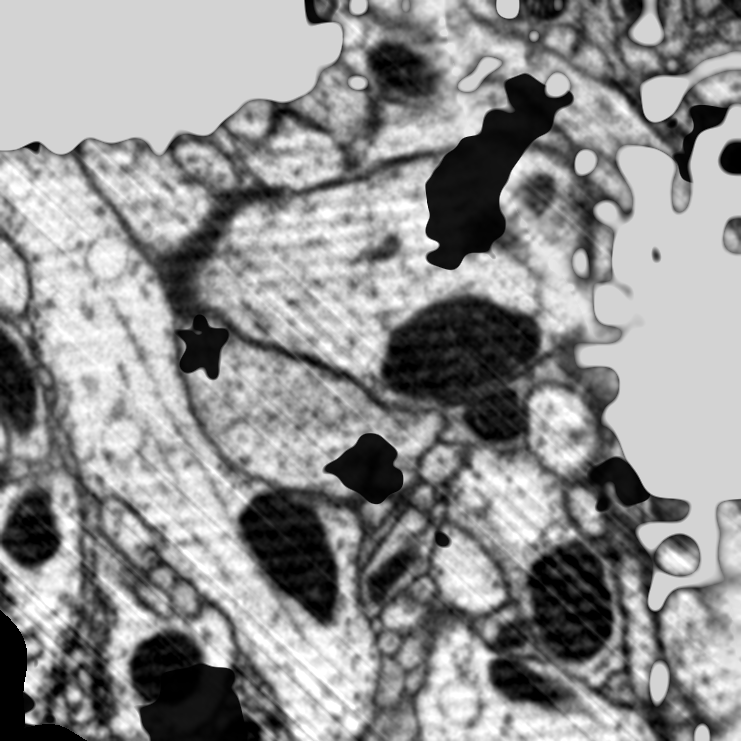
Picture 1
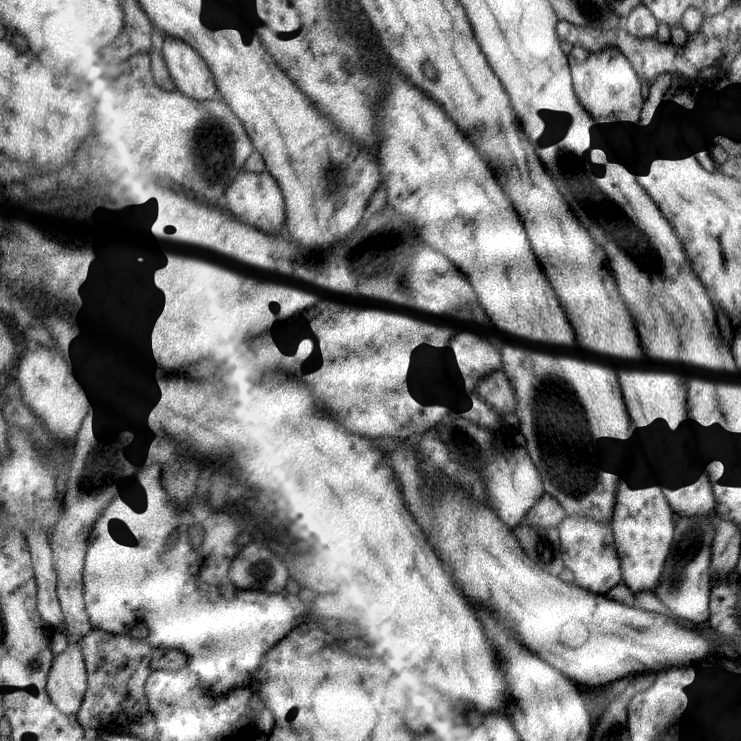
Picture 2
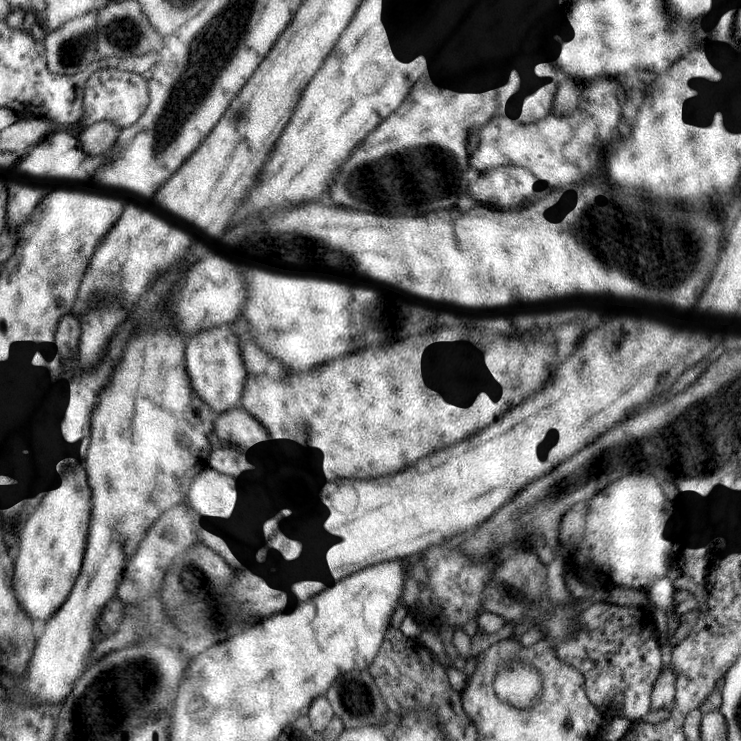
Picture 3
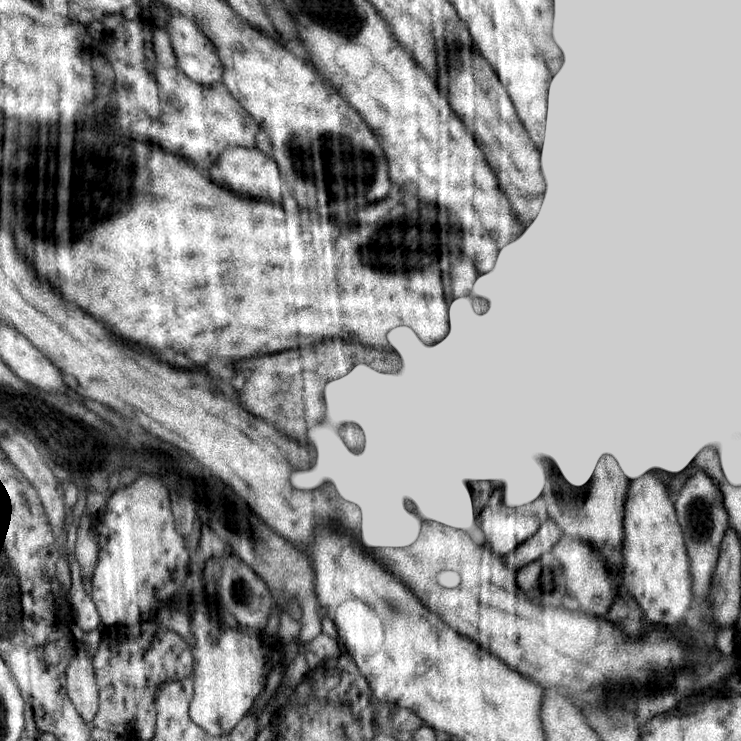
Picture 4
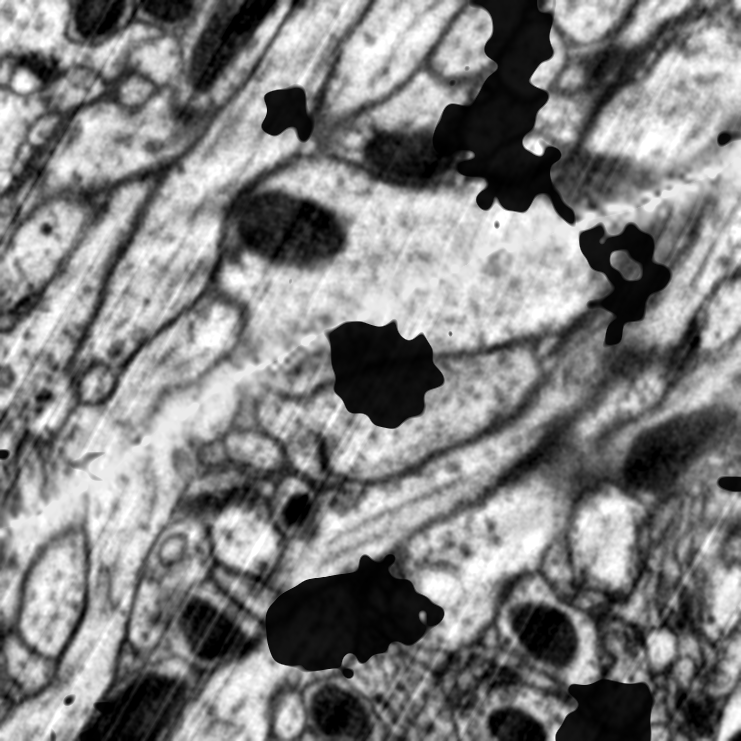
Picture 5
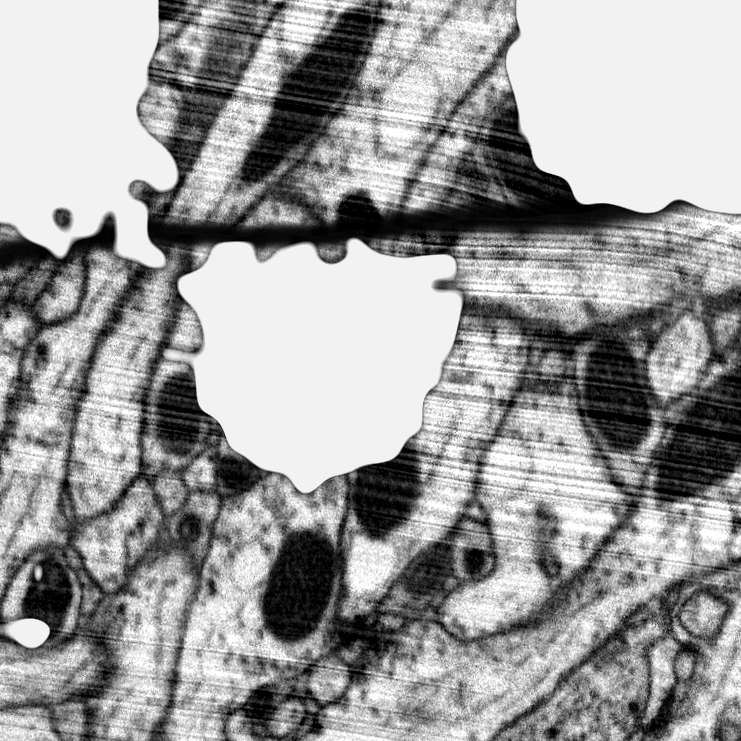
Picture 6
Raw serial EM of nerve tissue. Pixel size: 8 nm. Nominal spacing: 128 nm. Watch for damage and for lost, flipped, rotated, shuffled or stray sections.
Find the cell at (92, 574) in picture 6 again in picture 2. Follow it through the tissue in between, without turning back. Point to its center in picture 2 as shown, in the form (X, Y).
(589, 549)

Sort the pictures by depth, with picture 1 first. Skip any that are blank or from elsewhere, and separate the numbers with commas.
1, 5, 3, 4, 2, 6

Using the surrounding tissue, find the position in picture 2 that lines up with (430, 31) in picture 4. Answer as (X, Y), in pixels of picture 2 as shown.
(432, 35)

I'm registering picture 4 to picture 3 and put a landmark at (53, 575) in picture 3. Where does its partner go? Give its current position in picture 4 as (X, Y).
(667, 598)

